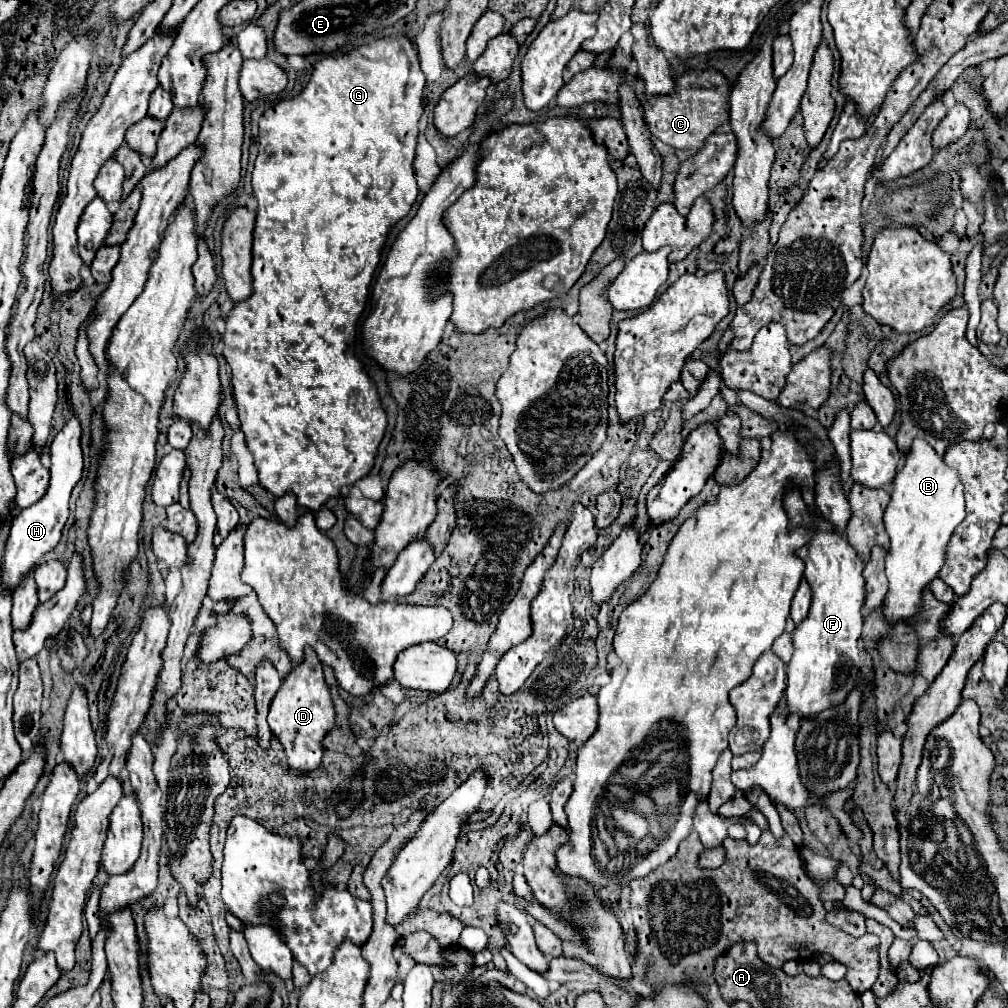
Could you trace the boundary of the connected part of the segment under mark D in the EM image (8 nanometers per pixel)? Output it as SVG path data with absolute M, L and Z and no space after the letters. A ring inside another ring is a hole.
M305 646L305 656L299 664L293 664L291 672L283 678L277 694L271 700L269 716L267 716L271 732L281 740L285 746L289 768L295 772L309 772L315 770L323 756L321 740L335 724L335 712L329 688L323 680L321 662L311 646Z

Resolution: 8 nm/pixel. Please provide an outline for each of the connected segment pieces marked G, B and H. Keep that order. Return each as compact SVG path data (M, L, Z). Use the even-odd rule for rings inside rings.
M399 34L387 36L381 40L373 40L369 44L357 46L341 56L327 56L319 60L311 72L307 86L291 100L281 100L273 108L265 110L259 120L259 136L257 136L257 160L253 168L253 194L257 198L257 220L255 220L255 240L253 240L253 294L237 304L225 318L225 334L221 336L225 348L223 356L231 368L231 384L233 396L239 410L241 430L245 434L245 442L255 456L255 466L259 472L259 482L265 490L273 496L283 496L285 492L293 492L297 496L297 504L309 510L319 510L331 496L339 496L341 486L353 486L357 480L369 474L373 460L377 456L377 446L383 438L387 416L381 408L377 388L367 376L363 364L353 354L355 342L355 326L365 308L369 296L369 284L373 272L379 264L379 256L387 238L389 228L407 216L411 210L419 188L415 182L413 172L413 158L415 146L419 136L419 120L423 114L423 88L425 88L425 74L419 64L419 54L413 42Z
M915 438L905 454L903 466L891 482L891 500L883 518L891 538L891 550L885 556L889 592L883 604L889 626L907 620L921 608L921 592L933 578L937 578L937 572L945 564L945 548L963 518L965 498L959 474L949 468L925 440Z
M71 412L67 424L63 426L61 432L57 432L51 444L51 468L49 468L51 478L49 478L45 496L37 504L23 508L11 524L11 534L9 534L5 558L1 564L1 580L5 580L5 584L9 584L11 590L17 588L21 578L27 572L31 572L31 568L37 566L45 558L45 554L53 550L61 540L61 530L69 518L69 496L73 486L79 482L83 474L83 454L81 454L79 440L81 440L81 424Z

